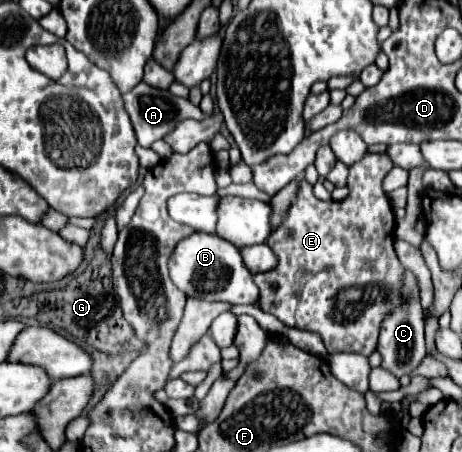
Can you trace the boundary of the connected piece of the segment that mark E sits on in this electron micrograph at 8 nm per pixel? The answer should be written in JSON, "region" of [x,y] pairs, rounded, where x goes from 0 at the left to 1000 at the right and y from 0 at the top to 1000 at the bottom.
{"region":[[[792,336],[784,354],[758,367],[753,438],[736,447],[697,447],[675,429],[662,398],[645,398],[641,442],[628,451],[619,482],[580,527],[580,544],[602,566],[602,588],[584,602],[554,606],[550,619],[563,637],[563,681],[593,695],[619,721],[688,735],[714,783],[775,779],[801,788],[814,774],[818,730],[831,699],[861,677],[861,624],[874,602],[853,558],[853,473],[827,420],[827,394],[844,381],[848,354],[835,341]]]}

